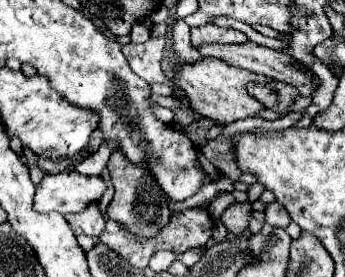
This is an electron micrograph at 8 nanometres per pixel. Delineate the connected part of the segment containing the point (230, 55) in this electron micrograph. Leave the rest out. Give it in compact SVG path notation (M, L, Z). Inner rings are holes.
M253 41L237 43L237 45L207 45L199 47L203 57L217 57L233 67L243 67L255 73L263 73L275 81L293 85L301 97L311 97L315 85L309 73L295 69L291 63L295 61L289 55L279 55L279 51L257 45Z

